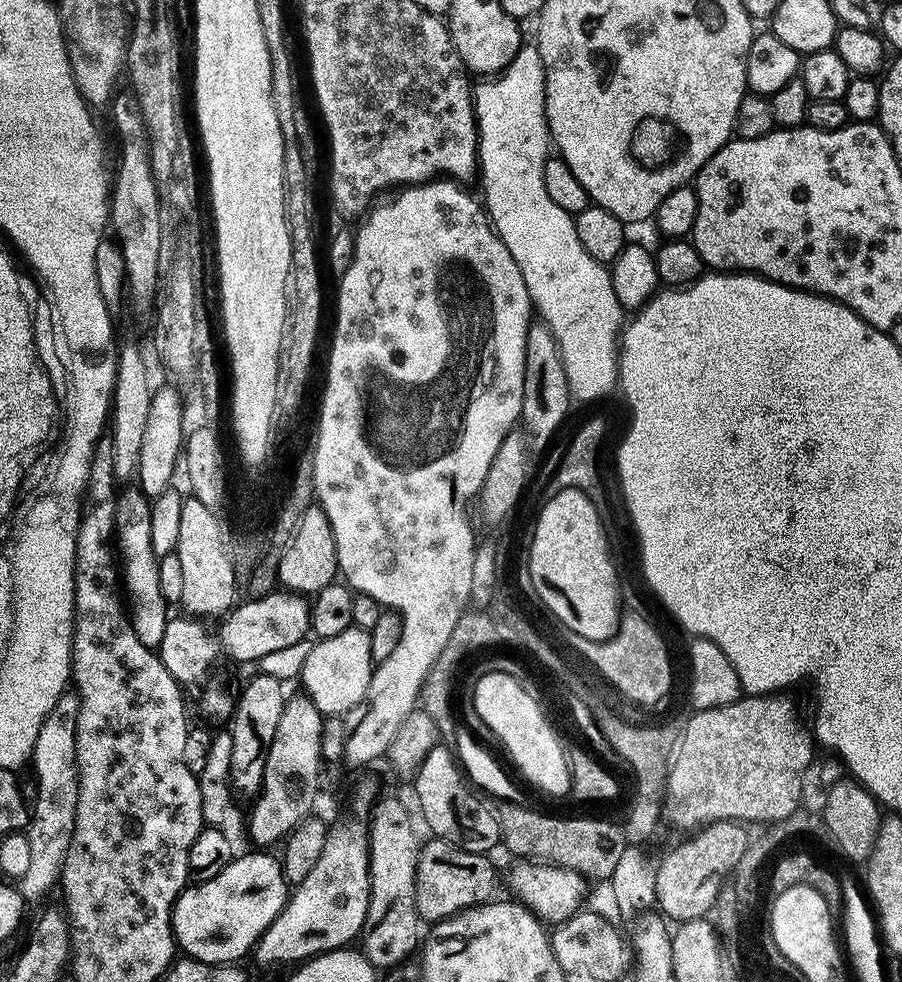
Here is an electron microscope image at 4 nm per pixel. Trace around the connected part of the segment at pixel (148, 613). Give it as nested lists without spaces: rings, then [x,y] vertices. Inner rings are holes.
[[[138,489],[125,492],[119,497],[116,513],[116,546],[122,561],[124,560],[124,588],[130,608],[130,619],[135,627],[138,640],[147,648],[160,649],[168,632],[168,608],[162,594],[162,580],[157,556],[153,552],[151,530],[151,503],[145,493]],[[120,548],[120,550],[119,550]],[[122,554],[122,556],[121,556]]]

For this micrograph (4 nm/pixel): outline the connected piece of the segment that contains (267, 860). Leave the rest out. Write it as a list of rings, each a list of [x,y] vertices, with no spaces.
[[[256,852],[253,856],[237,855],[232,863],[222,870],[218,878],[205,884],[197,884],[184,889],[176,900],[172,911],[172,929],[176,935],[179,951],[185,957],[207,964],[235,965],[244,955],[251,953],[261,938],[274,926],[274,922],[284,913],[290,899],[290,885],[284,876],[284,866],[279,859],[263,856]]]

